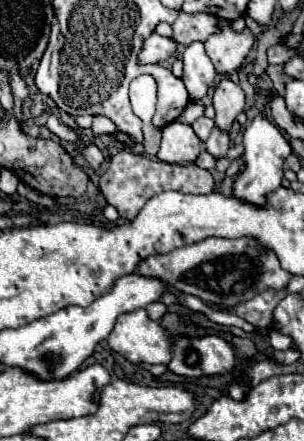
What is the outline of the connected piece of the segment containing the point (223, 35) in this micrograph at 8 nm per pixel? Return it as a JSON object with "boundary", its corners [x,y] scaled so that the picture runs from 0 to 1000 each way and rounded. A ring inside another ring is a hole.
{"boundary":[[[717,43],[717,70],[697,75],[671,102],[711,161],[730,170],[757,170],[796,147],[796,138],[822,120],[836,102],[836,79],[816,61],[783,75],[757,66],[757,48]]]}

